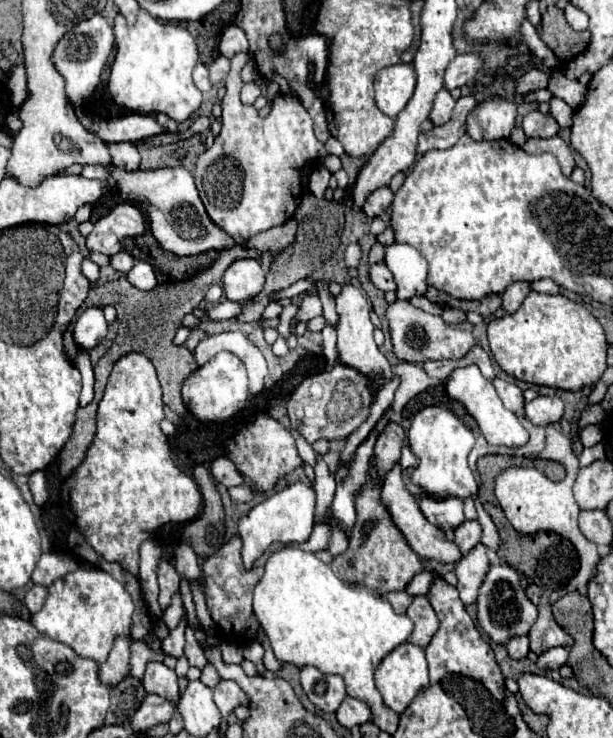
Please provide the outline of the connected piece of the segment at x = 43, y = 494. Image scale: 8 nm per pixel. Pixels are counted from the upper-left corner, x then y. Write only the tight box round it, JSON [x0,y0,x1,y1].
[29,472,47,506]

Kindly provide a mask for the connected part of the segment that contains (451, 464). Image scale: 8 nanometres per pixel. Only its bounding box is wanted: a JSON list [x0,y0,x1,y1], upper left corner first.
[409,406,477,498]

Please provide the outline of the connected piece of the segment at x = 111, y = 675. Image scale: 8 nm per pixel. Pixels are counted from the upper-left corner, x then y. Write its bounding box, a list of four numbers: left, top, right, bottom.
[99,638,131,686]

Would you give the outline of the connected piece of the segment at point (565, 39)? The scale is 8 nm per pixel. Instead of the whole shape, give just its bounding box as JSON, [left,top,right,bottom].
[541,6,589,62]

